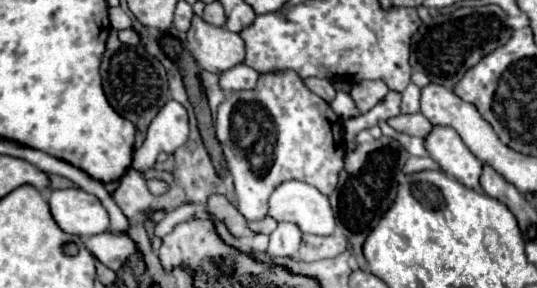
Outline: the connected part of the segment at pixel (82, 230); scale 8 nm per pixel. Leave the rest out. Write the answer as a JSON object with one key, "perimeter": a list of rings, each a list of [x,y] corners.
{"perimeter":[[[80,188],[52,190],[48,204],[56,224],[68,234],[92,236],[106,232],[110,226],[108,212],[100,200]]]}

